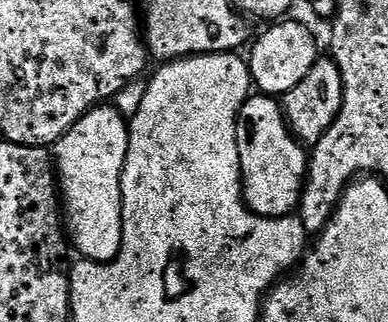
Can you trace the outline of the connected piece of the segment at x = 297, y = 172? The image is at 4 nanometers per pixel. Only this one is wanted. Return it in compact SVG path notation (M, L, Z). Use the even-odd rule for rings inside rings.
M254 94L238 111L238 153L242 159L242 191L246 207L263 218L286 218L299 207L304 181L308 175L308 152L292 135L277 99L265 94Z

